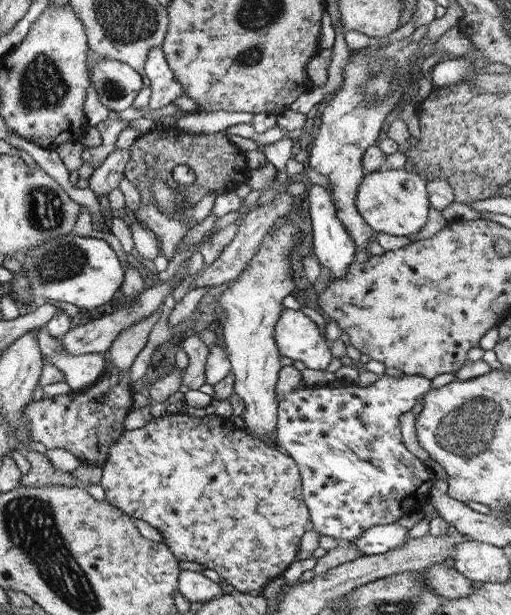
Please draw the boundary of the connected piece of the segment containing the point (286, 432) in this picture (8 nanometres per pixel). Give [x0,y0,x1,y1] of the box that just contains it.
[275,366,436,543]

